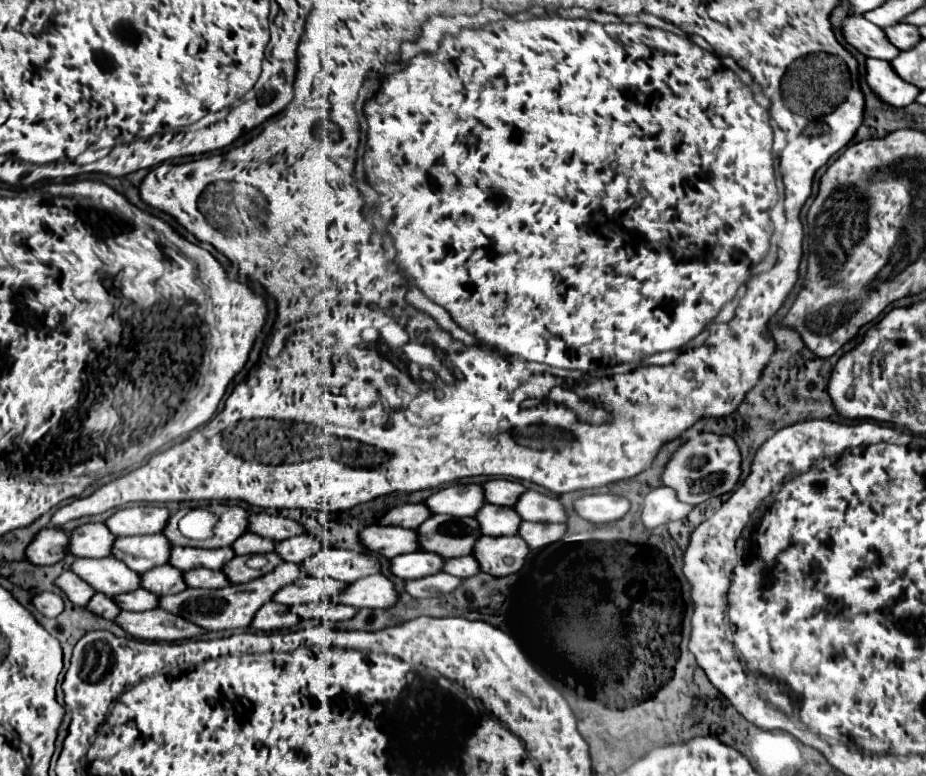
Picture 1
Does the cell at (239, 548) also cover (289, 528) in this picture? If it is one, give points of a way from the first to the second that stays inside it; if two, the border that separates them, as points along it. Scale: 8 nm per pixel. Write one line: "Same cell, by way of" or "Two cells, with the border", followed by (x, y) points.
Two cells, with the border (246, 530), (248, 532), (251, 532), (253, 535), (258, 535), (259, 537), (261, 537), (261, 539), (270, 539), (276, 541)

